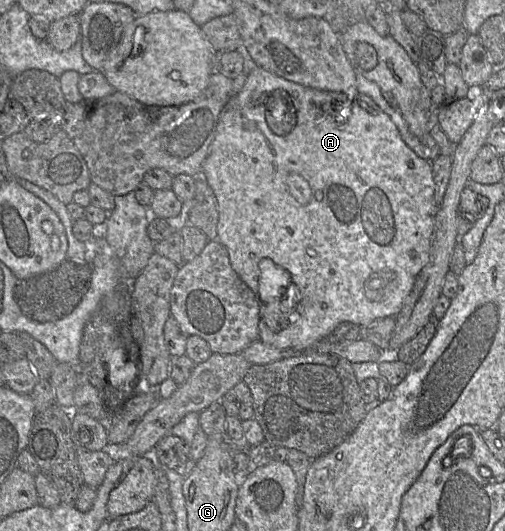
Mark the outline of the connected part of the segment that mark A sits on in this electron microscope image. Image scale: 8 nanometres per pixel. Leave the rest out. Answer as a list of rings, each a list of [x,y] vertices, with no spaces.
[[[255,67],[252,69],[246,79],[246,82],[241,89],[241,91],[230,98],[226,106],[223,108],[219,122],[217,125],[216,135],[211,143],[207,157],[202,166],[202,173],[206,178],[209,186],[214,192],[214,195],[217,200],[217,210],[218,210],[218,223],[217,223],[217,239],[228,251],[230,264],[233,270],[237,273],[237,275],[241,278],[241,280],[254,292],[254,294],[258,298],[258,283],[259,283],[259,261],[263,258],[269,258],[277,265],[284,268],[290,274],[290,285],[287,289],[287,294],[295,293],[295,296],[300,298],[300,302],[296,305],[296,311],[293,315],[288,316],[289,320],[287,320],[286,310],[284,305],[287,303],[284,301],[284,296],[281,298],[280,304],[280,317],[279,317],[279,324],[281,324],[281,329],[278,331],[274,331],[271,329],[264,320],[265,317],[265,309],[267,306],[260,302],[260,321],[258,325],[259,329],[259,340],[263,343],[268,344],[277,349],[292,349],[296,351],[304,351],[305,349],[311,347],[312,345],[324,340],[329,339],[328,336],[332,333],[332,331],[336,328],[336,326],[342,322],[350,322],[353,324],[357,324],[359,326],[366,325],[372,322],[375,319],[384,318],[384,317],[396,317],[396,315],[402,309],[402,306],[410,294],[416,277],[421,271],[421,269],[427,264],[429,261],[431,243],[433,239],[433,233],[435,228],[435,217],[439,208],[439,205],[435,201],[434,198],[434,191],[435,191],[435,183],[433,180],[433,173],[432,173],[432,166],[429,160],[421,159],[418,157],[415,152],[410,149],[406,143],[402,140],[399,130],[392,122],[390,117],[386,115],[378,105],[367,95],[365,94],[357,94],[354,99],[350,99],[345,93],[343,92],[332,92],[332,91],[323,91],[318,90],[310,87],[306,87],[295,82],[288,81],[284,78],[278,77],[266,70],[263,70],[259,67]]]

